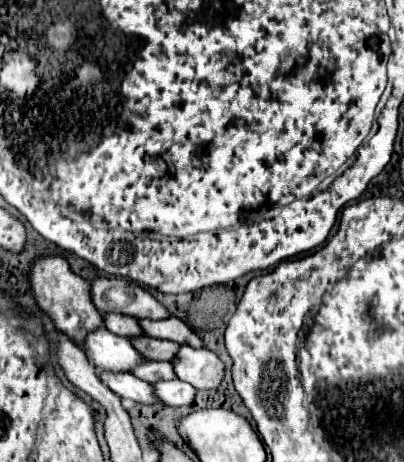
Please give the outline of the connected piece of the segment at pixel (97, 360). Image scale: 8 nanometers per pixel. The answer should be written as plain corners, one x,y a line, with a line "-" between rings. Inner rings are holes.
104,326
92,330
86,334
82,348
94,368
100,370
120,370
130,372
136,362
142,362
144,358
132,348
128,338
116,336

